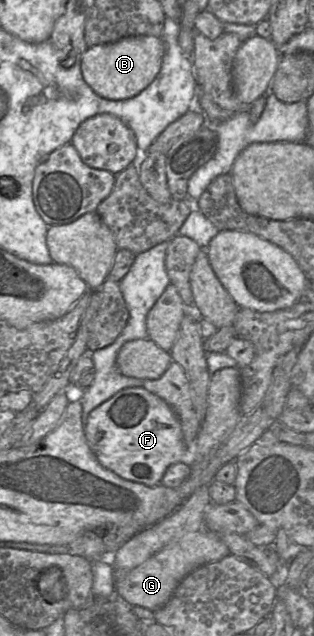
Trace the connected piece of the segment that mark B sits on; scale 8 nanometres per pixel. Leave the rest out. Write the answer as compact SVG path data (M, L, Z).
M129 36L116 42L88 47L80 60L83 79L99 96L125 100L143 91L158 75L165 52L161 37Z

